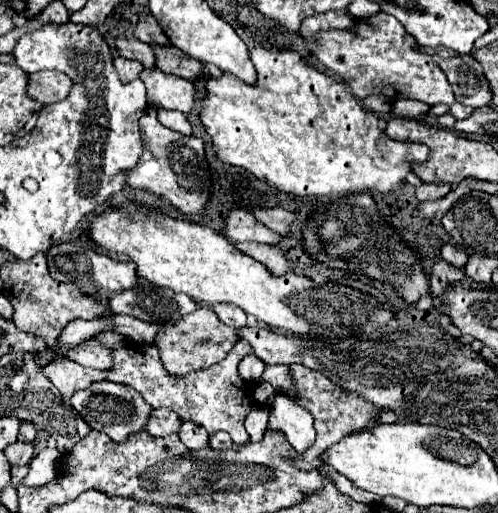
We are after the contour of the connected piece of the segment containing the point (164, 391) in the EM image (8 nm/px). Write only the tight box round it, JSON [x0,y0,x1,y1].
[44,331,258,445]

